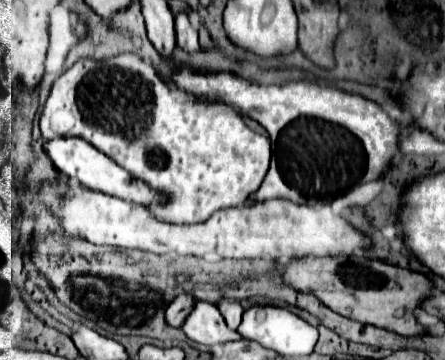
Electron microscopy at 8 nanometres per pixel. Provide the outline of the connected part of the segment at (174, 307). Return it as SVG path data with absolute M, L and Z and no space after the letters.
M180 294L178 298L174 298L174 302L166 308L166 324L180 328L186 316L190 314L192 306L194 306L194 300L188 294Z

